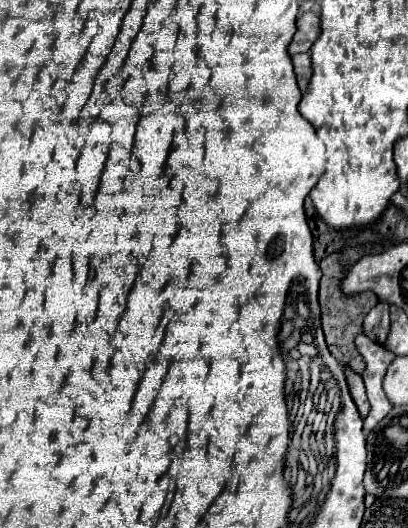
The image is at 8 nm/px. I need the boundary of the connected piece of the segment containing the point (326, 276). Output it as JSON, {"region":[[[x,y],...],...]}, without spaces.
{"region":[[[364,247],[364,249],[342,249],[340,253],[332,253],[328,257],[324,257],[320,261],[320,269],[322,269],[322,279],[320,279],[320,291],[318,291],[318,301],[322,307],[322,329],[324,329],[324,337],[328,343],[330,353],[338,359],[340,365],[350,365],[356,373],[364,373],[366,361],[364,357],[358,353],[356,349],[356,335],[364,333],[364,317],[368,315],[368,311],[372,307],[378,305],[378,297],[372,291],[364,291],[358,295],[342,295],[338,289],[338,281],[344,277],[344,273],[348,271],[348,267],[352,267],[352,263],[356,263],[362,255],[374,251],[372,247]]]}

